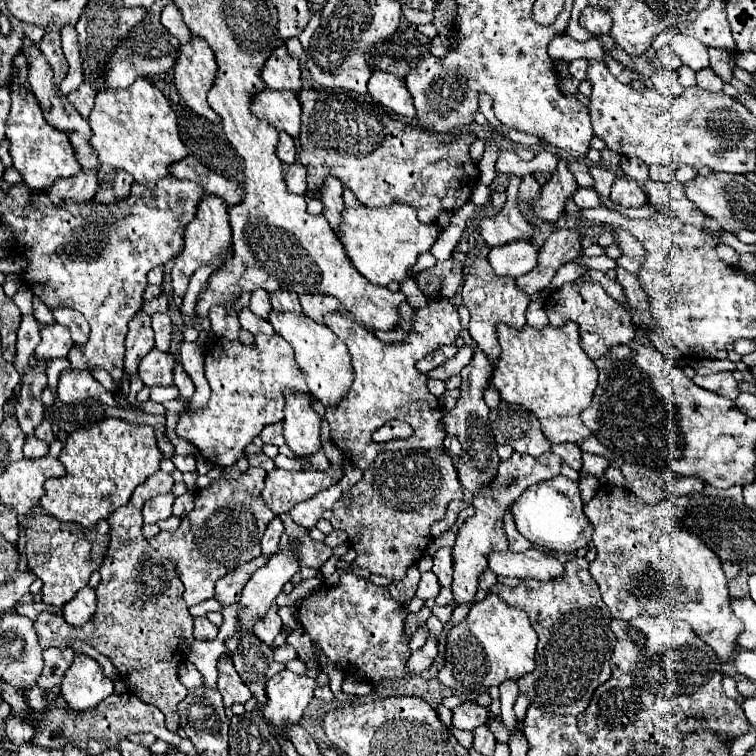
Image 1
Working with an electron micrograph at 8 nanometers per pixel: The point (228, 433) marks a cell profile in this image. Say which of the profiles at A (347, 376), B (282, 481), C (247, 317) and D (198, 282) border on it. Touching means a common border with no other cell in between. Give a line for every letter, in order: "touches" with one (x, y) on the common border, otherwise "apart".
A: touches (294, 358)
B: apart
C: touches (265, 333)
D: apart

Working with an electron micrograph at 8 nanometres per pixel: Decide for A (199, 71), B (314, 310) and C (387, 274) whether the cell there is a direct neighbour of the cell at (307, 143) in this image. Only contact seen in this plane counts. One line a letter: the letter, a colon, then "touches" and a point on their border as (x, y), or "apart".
A: apart
B: apart
C: touches (407, 205)

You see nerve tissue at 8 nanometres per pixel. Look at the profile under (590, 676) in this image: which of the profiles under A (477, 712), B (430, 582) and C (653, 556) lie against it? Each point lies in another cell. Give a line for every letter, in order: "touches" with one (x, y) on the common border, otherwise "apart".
A: apart
B: apart
C: touches (599, 591)

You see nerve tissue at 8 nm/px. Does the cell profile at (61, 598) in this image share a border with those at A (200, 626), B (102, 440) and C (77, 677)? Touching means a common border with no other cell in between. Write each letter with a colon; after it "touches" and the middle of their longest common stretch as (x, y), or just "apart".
A: apart
B: touches (74, 521)
C: apart

